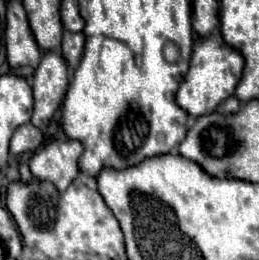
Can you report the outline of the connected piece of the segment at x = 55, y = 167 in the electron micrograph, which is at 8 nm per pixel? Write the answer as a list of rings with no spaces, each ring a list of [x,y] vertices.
[[[55,140],[31,156],[29,170],[35,180],[51,182],[59,192],[63,192],[79,174],[77,160],[81,152],[83,146],[77,140]]]

